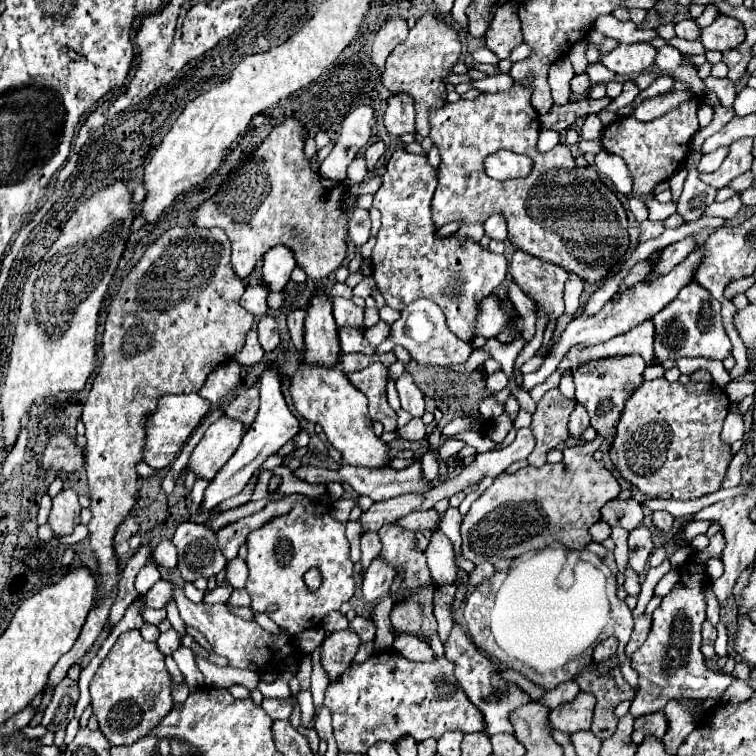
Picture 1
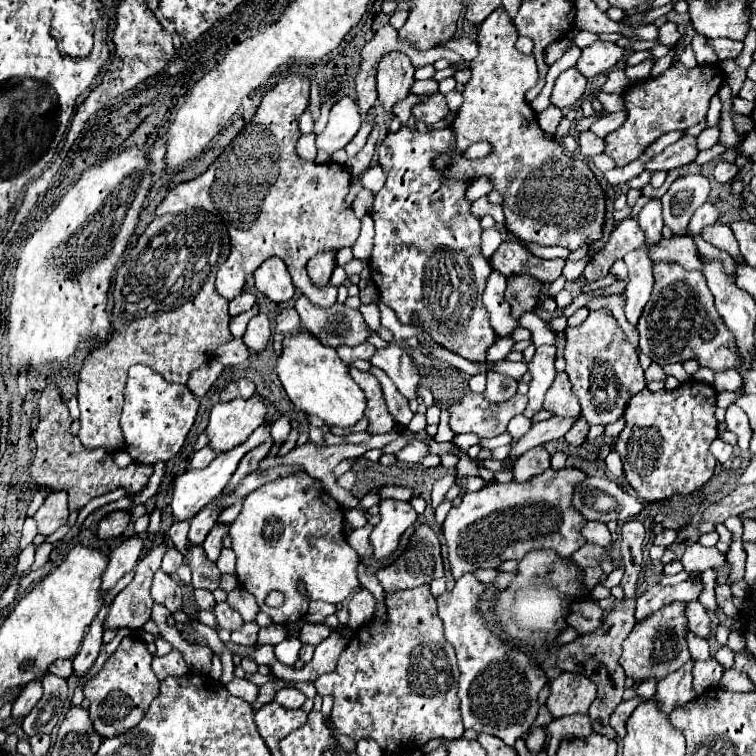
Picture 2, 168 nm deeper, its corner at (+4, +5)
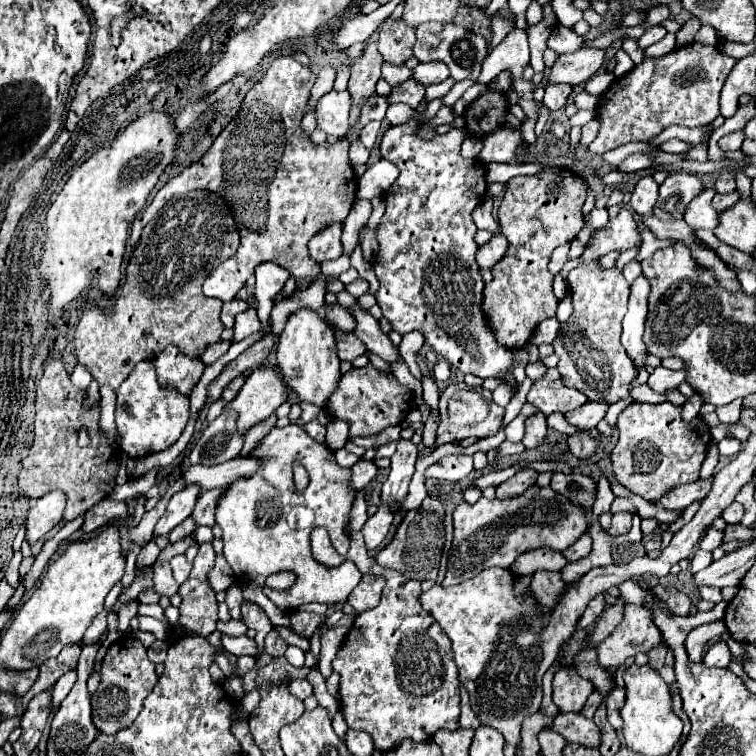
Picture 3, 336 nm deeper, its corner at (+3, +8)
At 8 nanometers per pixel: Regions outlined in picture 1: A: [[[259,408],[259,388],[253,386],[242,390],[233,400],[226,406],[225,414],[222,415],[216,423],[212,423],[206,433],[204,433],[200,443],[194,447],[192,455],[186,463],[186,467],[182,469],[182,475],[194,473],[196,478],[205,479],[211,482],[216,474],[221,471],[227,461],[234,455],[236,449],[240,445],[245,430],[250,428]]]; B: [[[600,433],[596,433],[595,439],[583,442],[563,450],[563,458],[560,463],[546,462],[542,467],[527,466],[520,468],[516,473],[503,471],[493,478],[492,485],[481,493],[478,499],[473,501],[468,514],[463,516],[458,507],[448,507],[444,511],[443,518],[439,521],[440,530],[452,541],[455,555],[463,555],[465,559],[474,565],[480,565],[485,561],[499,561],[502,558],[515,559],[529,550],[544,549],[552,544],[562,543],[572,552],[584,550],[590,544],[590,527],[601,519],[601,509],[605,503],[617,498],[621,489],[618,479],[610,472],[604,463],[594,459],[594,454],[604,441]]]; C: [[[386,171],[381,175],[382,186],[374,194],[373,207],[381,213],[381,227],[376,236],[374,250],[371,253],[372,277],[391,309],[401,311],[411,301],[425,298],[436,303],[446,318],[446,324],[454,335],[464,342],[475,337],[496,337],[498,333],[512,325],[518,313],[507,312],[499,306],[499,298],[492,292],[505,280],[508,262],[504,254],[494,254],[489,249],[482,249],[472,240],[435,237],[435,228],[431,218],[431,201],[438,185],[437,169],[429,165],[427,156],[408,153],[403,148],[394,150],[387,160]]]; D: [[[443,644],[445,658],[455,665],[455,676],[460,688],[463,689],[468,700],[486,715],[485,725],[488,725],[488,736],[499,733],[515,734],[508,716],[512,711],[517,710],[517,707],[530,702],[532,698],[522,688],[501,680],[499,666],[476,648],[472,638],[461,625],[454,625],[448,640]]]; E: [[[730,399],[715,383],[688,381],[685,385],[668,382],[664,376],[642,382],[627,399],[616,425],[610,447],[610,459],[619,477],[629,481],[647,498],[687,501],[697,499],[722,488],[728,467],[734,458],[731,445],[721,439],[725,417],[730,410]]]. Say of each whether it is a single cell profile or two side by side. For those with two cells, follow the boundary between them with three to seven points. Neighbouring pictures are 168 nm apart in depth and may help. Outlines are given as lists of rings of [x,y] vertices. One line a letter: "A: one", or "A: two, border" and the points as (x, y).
A: two, border (225, 414), (238, 420), (244, 430)
B: two, border (463, 516), (459, 526), (461, 533), (460, 546), (463, 554)
C: two, border (491, 294), (487, 294), (476, 304), (473, 326), (475, 335)
D: one
E: one

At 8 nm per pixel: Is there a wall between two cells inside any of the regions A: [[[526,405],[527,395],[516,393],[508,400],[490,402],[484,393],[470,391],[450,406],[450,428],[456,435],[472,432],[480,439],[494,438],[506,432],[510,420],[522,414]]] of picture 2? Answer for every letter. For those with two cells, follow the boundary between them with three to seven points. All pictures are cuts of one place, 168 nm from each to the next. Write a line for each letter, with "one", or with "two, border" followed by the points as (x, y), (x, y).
A: one

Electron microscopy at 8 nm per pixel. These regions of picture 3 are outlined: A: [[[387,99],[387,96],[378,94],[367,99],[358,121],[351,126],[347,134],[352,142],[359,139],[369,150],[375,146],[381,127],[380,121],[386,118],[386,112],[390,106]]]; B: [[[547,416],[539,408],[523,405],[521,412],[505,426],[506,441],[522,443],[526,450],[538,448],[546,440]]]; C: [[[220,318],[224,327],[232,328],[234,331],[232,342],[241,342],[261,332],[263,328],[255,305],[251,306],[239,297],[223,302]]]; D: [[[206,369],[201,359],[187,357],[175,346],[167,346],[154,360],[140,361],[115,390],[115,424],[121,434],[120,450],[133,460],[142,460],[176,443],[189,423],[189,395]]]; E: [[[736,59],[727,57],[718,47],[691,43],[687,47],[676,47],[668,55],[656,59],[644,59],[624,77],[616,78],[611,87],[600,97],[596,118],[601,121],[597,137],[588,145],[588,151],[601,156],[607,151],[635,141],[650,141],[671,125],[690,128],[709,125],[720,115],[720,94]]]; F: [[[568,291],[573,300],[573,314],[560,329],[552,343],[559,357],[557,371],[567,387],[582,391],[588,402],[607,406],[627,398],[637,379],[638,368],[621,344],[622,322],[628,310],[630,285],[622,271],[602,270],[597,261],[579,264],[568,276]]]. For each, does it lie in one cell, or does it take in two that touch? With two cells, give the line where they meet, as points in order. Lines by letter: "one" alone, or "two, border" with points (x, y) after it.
A: two, border (380, 120), (371, 120), (360, 131), (358, 134), (359, 138)
B: two, border (533, 409), (524, 420), (522, 442)
C: two, border (250, 305), (247, 310), (240, 312), (234, 318), (232, 327)
D: two, border (154, 360), (157, 379), (162, 384), (167, 383), (174, 386), (181, 393), (188, 395)
E: one
F: one

